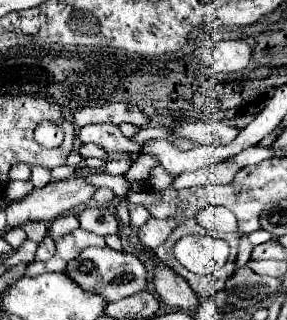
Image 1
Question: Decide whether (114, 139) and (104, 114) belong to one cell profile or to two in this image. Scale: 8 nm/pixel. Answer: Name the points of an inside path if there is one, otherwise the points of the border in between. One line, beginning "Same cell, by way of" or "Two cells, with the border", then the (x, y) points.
Two cells, with the border (77, 128), (84, 127), (85, 125), (103, 123), (112, 123), (113, 125), (120, 126)

